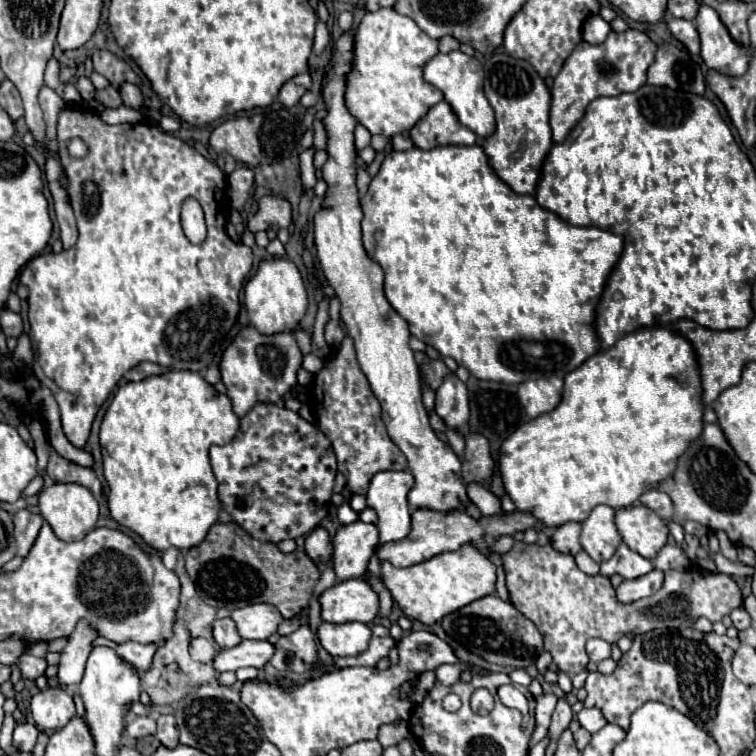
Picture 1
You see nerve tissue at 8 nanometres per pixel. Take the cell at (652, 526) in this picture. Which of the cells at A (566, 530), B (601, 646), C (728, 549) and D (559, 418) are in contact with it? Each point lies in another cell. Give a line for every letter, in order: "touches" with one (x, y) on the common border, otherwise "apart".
A: apart
B: apart
C: apart
D: touches (626, 507)

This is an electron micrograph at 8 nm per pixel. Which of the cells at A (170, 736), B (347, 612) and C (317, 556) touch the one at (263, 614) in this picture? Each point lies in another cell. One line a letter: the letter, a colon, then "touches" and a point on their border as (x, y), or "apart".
A: apart
B: apart
C: apart

